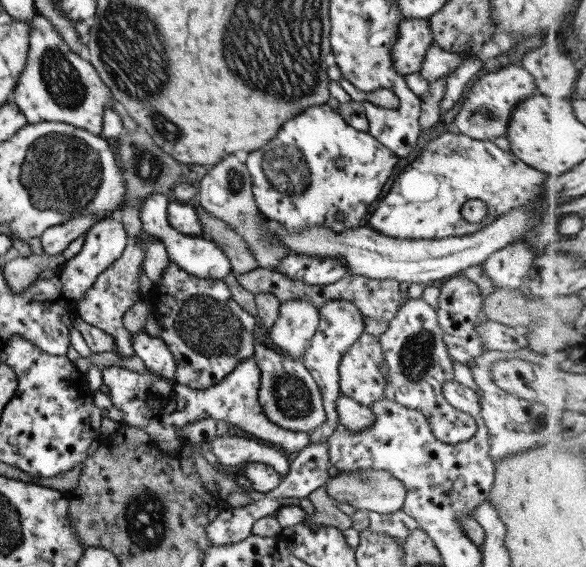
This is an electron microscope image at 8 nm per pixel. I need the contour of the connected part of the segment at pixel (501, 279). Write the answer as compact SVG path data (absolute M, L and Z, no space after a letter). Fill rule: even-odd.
M514 240L498 249L480 263L493 287L520 289L528 280L532 261L536 257L532 247L521 240Z

